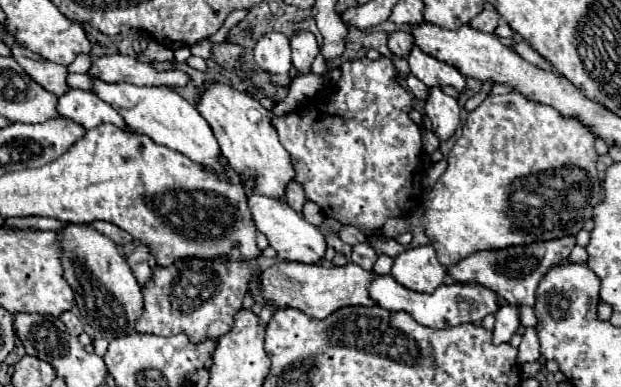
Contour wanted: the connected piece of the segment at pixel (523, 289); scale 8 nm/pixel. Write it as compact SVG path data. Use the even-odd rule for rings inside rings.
M561 237L545 243L533 243L525 247L511 247L511 249L499 249L499 251L487 251L487 253L475 253L471 257L465 257L459 261L459 265L449 267L449 275L455 281L477 281L483 287L493 289L499 297L503 297L509 305L535 305L535 289L537 283L543 279L543 275L561 259L567 259L575 247L575 237Z

